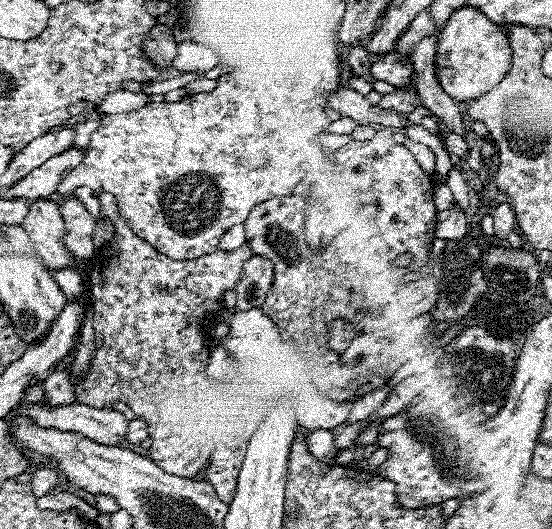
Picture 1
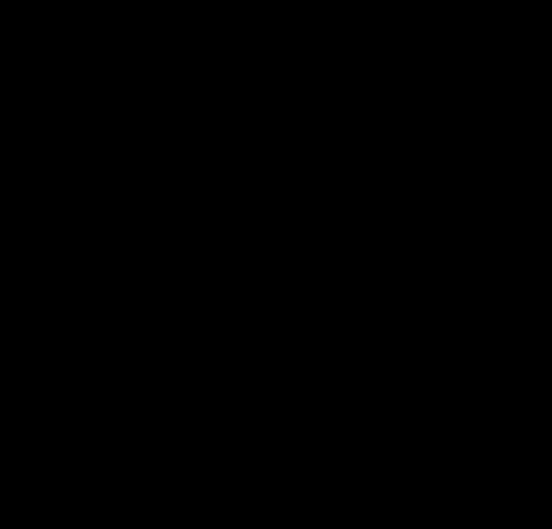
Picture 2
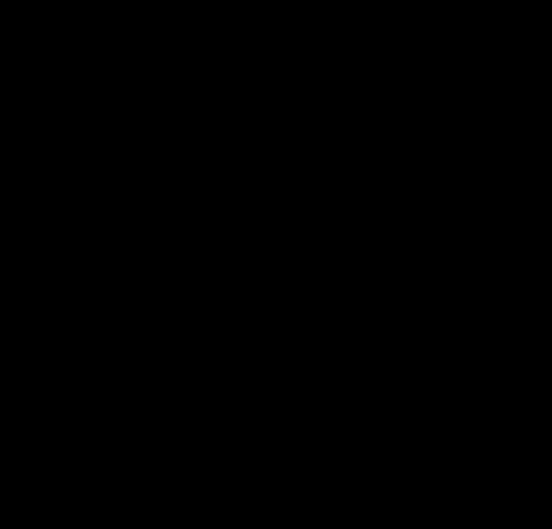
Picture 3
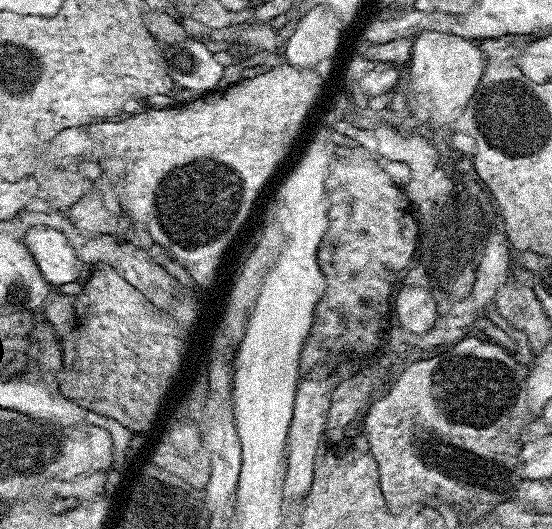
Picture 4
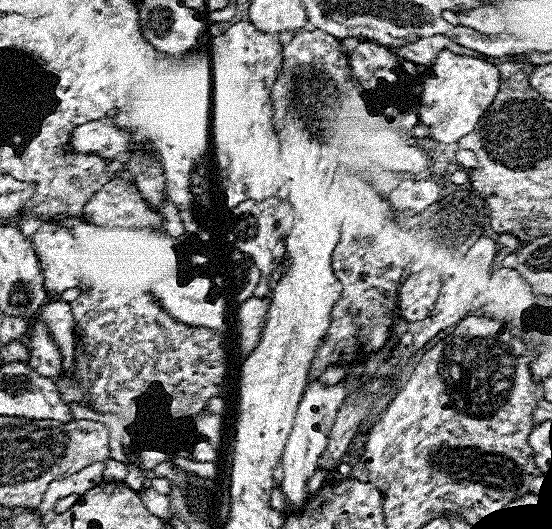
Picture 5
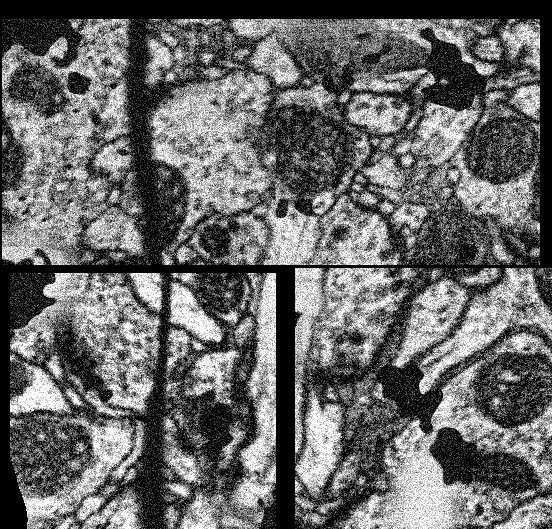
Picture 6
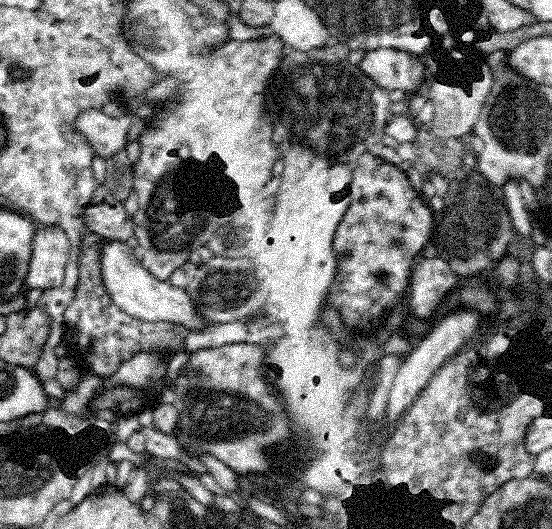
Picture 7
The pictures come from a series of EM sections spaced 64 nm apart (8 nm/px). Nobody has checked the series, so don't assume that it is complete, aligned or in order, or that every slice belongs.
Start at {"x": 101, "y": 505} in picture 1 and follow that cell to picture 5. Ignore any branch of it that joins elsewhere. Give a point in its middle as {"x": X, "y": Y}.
{"x": 151, "y": 457}

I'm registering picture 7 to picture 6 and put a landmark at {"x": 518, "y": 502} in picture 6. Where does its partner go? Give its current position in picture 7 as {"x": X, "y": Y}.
{"x": 490, "y": 489}

